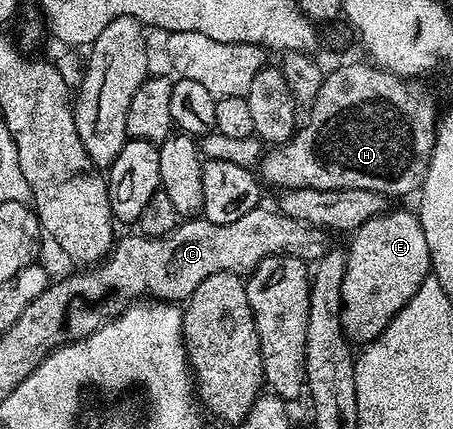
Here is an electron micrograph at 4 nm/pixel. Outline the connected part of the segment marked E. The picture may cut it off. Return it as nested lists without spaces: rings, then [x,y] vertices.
[[[393,211],[384,212],[378,217],[370,217],[368,223],[353,230],[351,237],[354,238],[346,249],[346,270],[342,288],[342,326],[351,342],[369,343],[386,330],[390,320],[406,306],[408,299],[416,295],[420,283],[424,283],[424,279],[431,276],[428,239],[424,239],[422,224],[413,212],[393,213]]]

